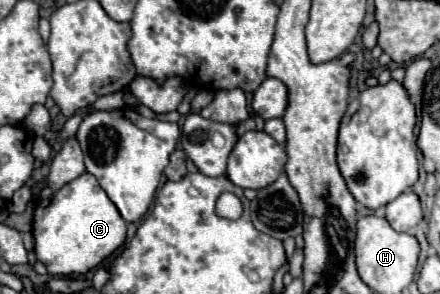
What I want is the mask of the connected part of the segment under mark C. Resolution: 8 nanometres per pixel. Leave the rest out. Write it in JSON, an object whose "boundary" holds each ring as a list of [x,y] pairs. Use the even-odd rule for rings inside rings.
{"boundary":[[[84,173],[78,179],[70,181],[62,187],[50,201],[38,201],[34,211],[34,253],[38,261],[42,261],[50,275],[82,275],[100,265],[106,257],[110,257],[124,241],[126,241],[126,223],[108,195],[102,191],[94,175]]]}

